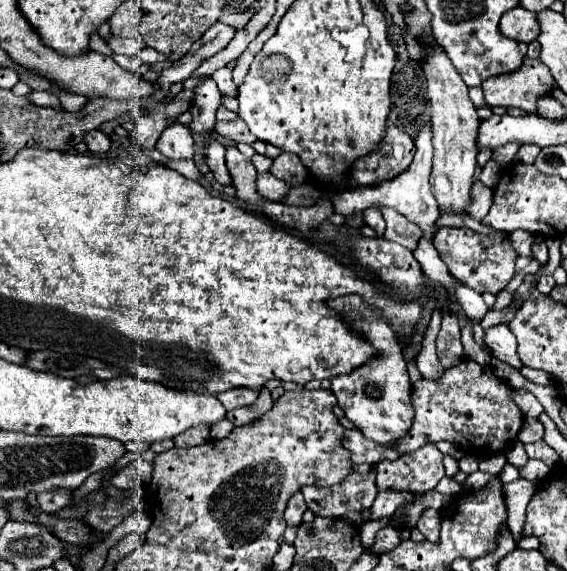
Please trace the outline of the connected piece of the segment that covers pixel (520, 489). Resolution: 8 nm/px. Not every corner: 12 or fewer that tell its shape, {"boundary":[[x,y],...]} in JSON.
{"boundary":[[529,480],[501,484],[507,526],[519,542],[525,508],[535,492]]}

